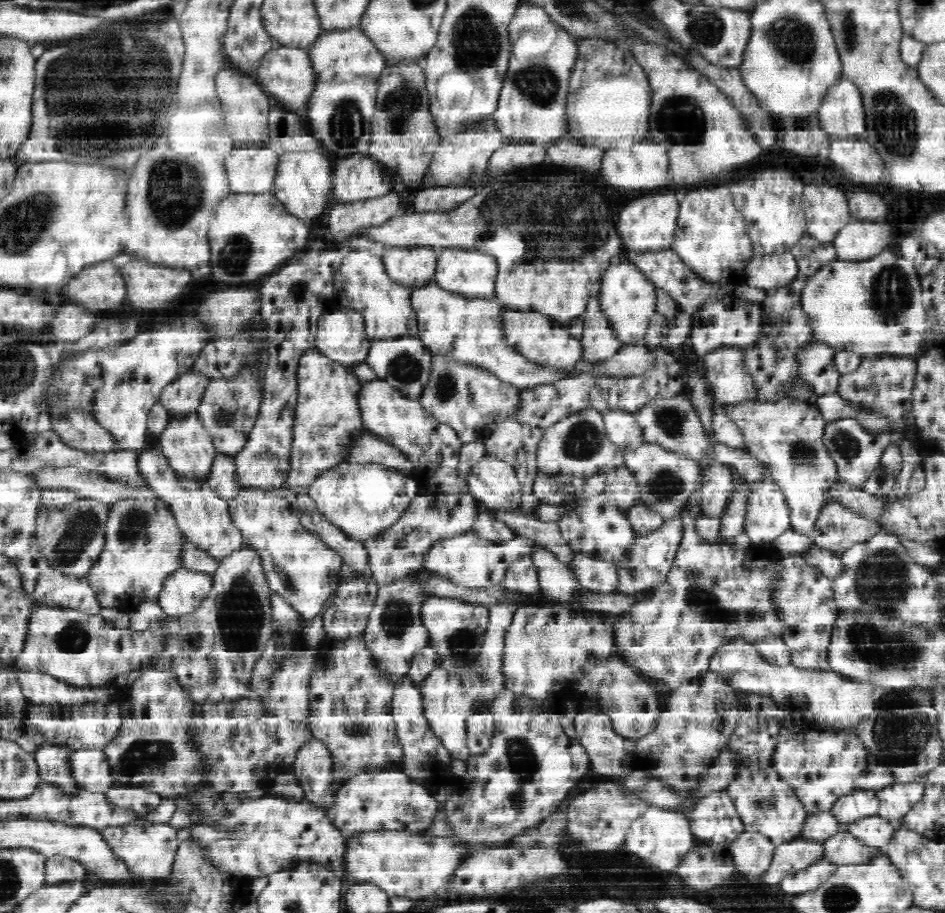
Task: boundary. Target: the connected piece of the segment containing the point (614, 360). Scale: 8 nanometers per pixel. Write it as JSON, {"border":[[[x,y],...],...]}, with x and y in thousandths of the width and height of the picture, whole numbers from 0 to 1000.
{"border":[[[680,375],[663,377],[650,391],[643,392],[638,405],[642,410],[673,412],[689,399],[689,391]]]}

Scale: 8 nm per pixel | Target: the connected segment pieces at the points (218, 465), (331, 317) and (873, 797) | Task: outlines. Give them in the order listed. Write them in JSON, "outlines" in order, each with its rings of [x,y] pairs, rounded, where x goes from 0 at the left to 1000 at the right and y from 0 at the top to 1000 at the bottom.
{"outlines":[[[[229,494],[218,524],[240,549],[242,544],[250,543],[251,536],[255,535],[247,526],[247,514],[248,498]]],[[[357,336],[339,348],[333,382],[362,400],[376,401],[388,394],[393,375],[383,342]]],[[[907,864],[889,872],[888,876],[880,881],[878,888],[891,906],[901,906],[906,899],[929,893],[930,882],[927,865]]]]}

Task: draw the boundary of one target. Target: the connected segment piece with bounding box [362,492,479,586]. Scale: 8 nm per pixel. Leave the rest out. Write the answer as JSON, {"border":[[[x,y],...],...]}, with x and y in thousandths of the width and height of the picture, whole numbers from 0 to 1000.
{"border":[[[443,539],[413,578],[383,591],[393,609],[395,634],[401,642],[406,642],[412,636],[449,622],[456,600],[470,590],[497,582],[506,560],[507,551],[499,540],[487,542]]]}

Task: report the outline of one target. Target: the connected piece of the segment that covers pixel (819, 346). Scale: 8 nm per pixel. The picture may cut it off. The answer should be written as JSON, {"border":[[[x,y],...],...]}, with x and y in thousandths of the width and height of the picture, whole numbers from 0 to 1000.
{"border":[[[862,371],[842,387],[843,411],[861,422],[865,435],[885,430],[890,413],[885,404],[885,388],[878,377]]]}

